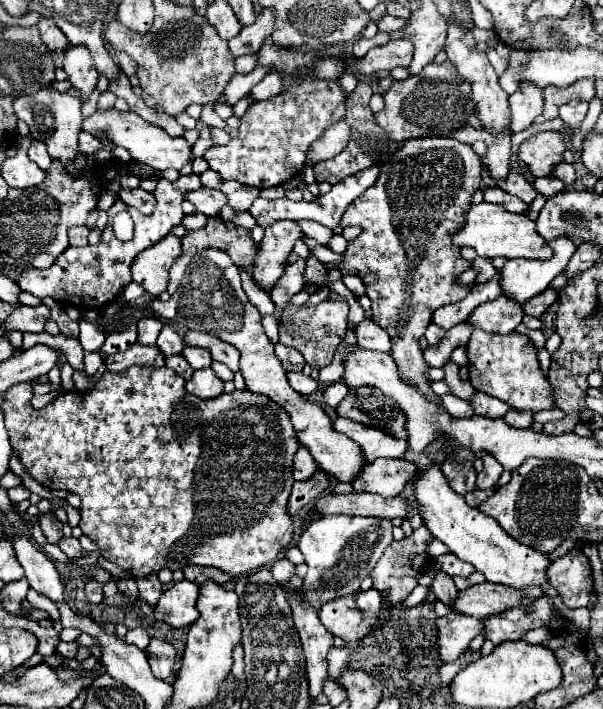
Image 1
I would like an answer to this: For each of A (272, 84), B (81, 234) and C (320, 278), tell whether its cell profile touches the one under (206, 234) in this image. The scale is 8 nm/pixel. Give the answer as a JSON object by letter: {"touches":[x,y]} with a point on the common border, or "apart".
{"A":"apart","B":"apart","C":"apart"}

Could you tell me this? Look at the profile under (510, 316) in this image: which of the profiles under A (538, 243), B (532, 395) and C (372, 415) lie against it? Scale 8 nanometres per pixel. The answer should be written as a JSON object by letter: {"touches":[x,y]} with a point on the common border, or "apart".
{"A":"apart","B":{"touches":[493,332]},"C":"apart"}

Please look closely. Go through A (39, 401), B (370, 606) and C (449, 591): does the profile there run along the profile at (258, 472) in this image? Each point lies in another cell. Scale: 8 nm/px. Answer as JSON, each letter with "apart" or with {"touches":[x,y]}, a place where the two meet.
{"A":{"touches":[48,403]},"B":"apart","C":"apart"}

